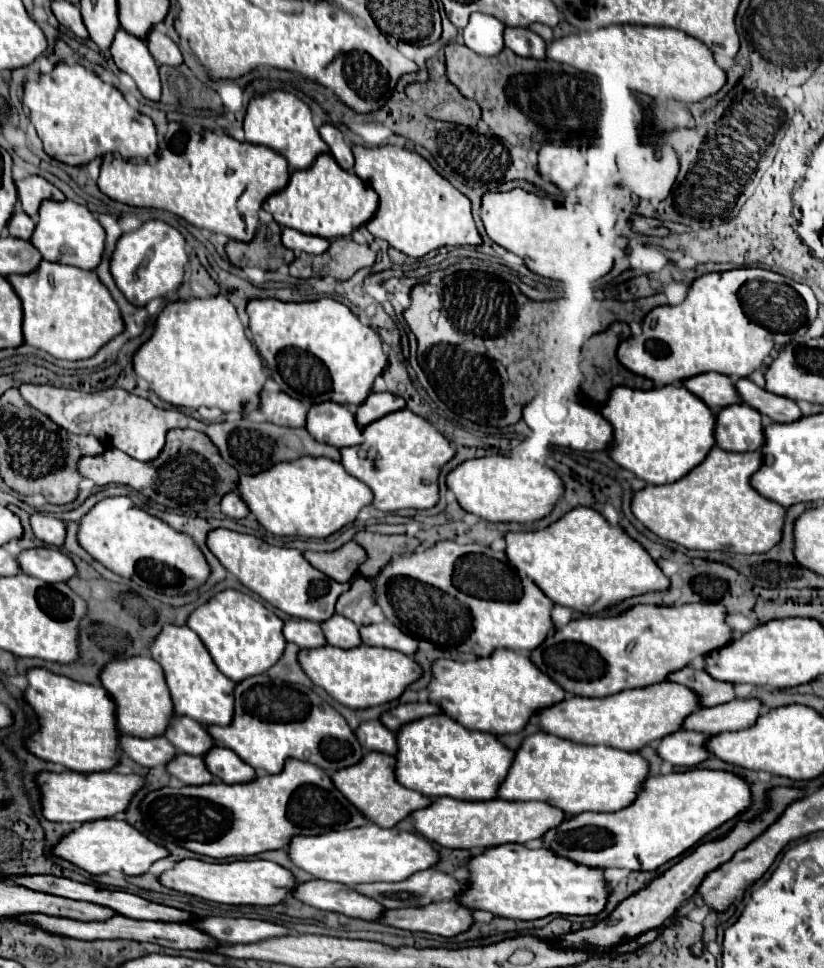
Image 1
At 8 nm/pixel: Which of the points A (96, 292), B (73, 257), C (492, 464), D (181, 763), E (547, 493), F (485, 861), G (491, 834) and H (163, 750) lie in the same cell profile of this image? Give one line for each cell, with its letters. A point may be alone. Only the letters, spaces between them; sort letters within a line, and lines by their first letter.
A
B
C E
D
F
G
H

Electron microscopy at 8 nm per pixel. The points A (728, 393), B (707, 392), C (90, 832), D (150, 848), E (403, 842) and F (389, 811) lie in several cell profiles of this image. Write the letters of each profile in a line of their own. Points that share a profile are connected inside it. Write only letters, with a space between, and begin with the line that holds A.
A B
C D
E
F

